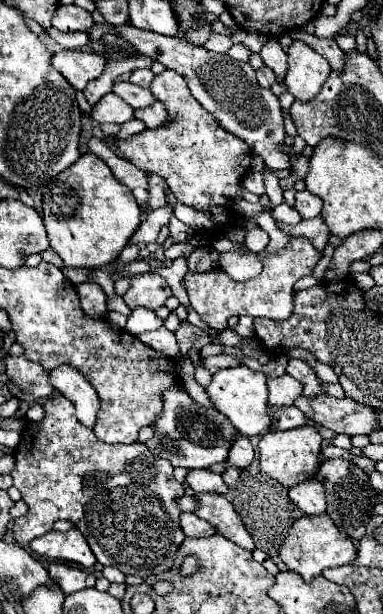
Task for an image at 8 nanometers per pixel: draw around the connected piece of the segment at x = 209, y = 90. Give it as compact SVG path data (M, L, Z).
M107 22L93 24L93 28L89 30L89 40L101 40L109 30L113 30L123 40L127 40L137 52L153 56L165 68L177 70L181 76L187 76L189 88L195 100L201 102L201 106L205 106L207 112L213 114L213 118L219 122L221 128L243 138L253 150L253 154L259 154L265 160L269 170L289 168L287 154L277 150L277 146L283 144L283 138L285 138L279 98L271 90L261 88L257 84L255 70L251 68L249 62L239 62L227 54L209 52L183 38L171 38L171 36L161 36L155 32L145 32L145 30L133 28L131 24L125 24L125 26L113 26Z

